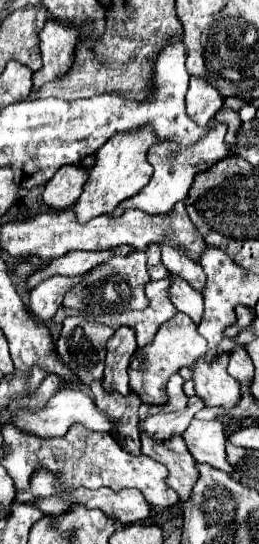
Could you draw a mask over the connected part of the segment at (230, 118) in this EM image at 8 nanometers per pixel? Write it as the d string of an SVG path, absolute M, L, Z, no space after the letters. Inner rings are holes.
M220 108L220 110L214 114L214 120L228 124L228 132L230 132L230 134L234 134L234 132L240 128L240 118L238 118L238 114L236 114L234 110L230 110L230 108Z

